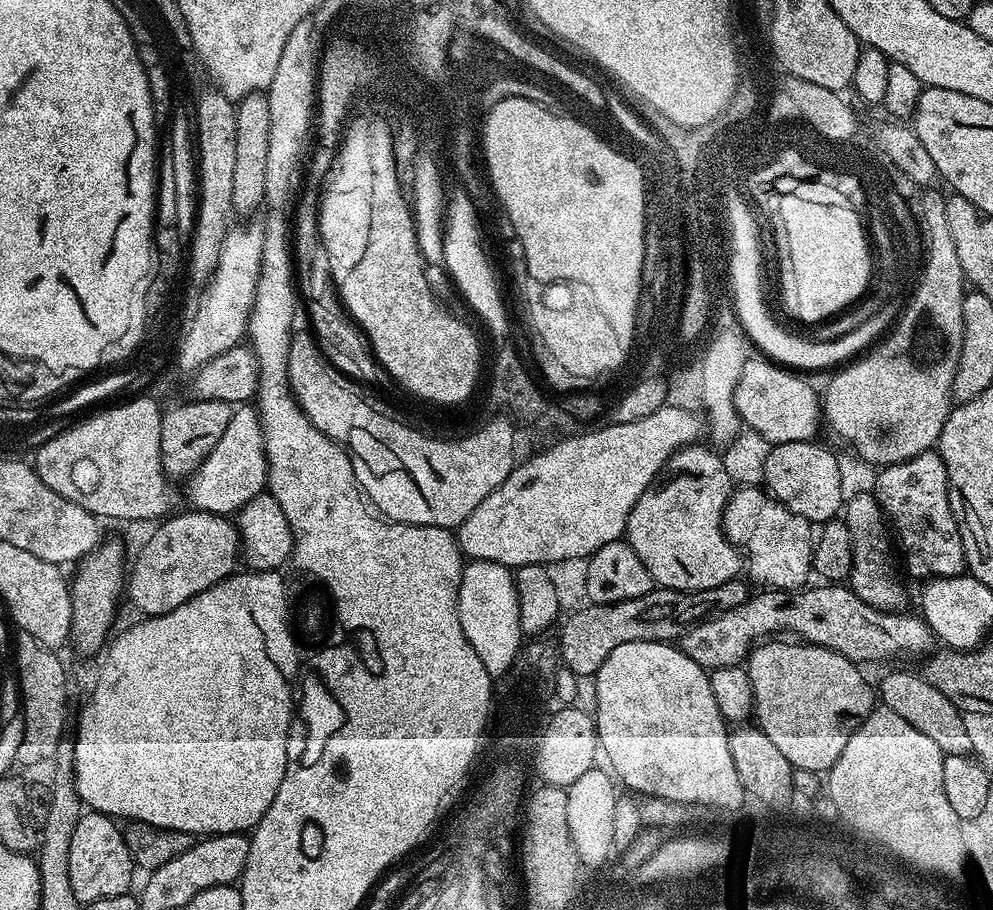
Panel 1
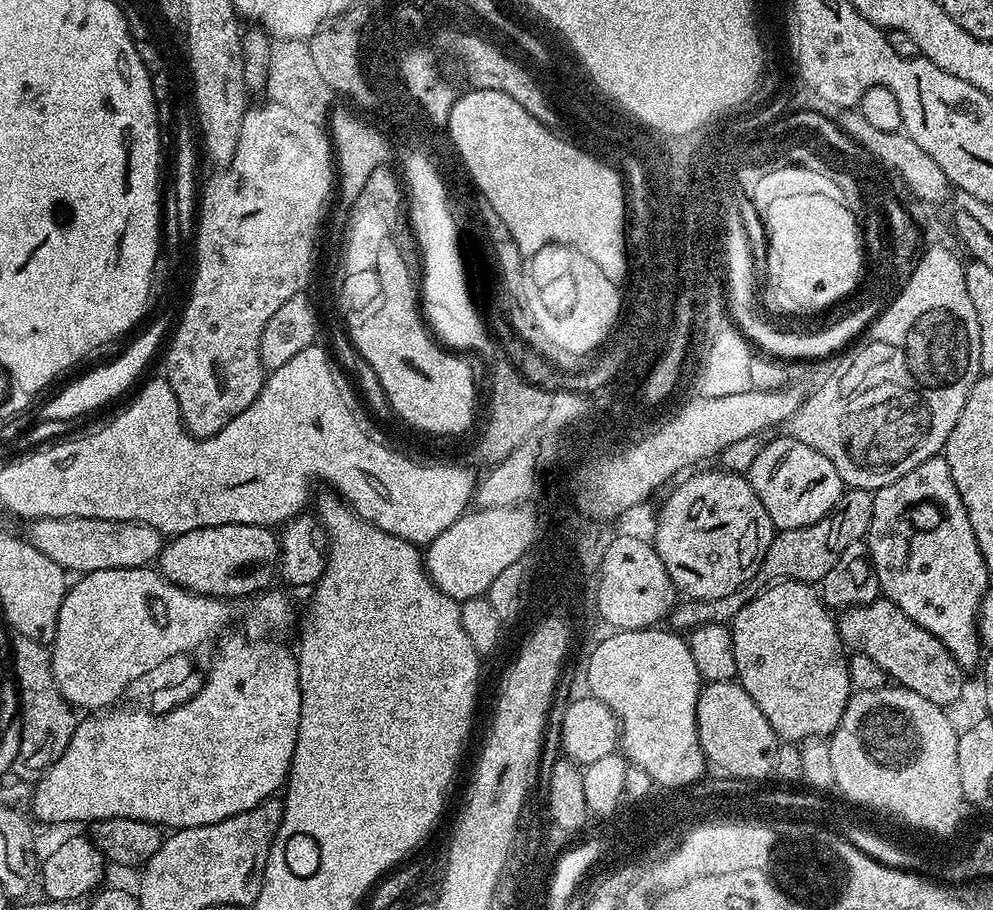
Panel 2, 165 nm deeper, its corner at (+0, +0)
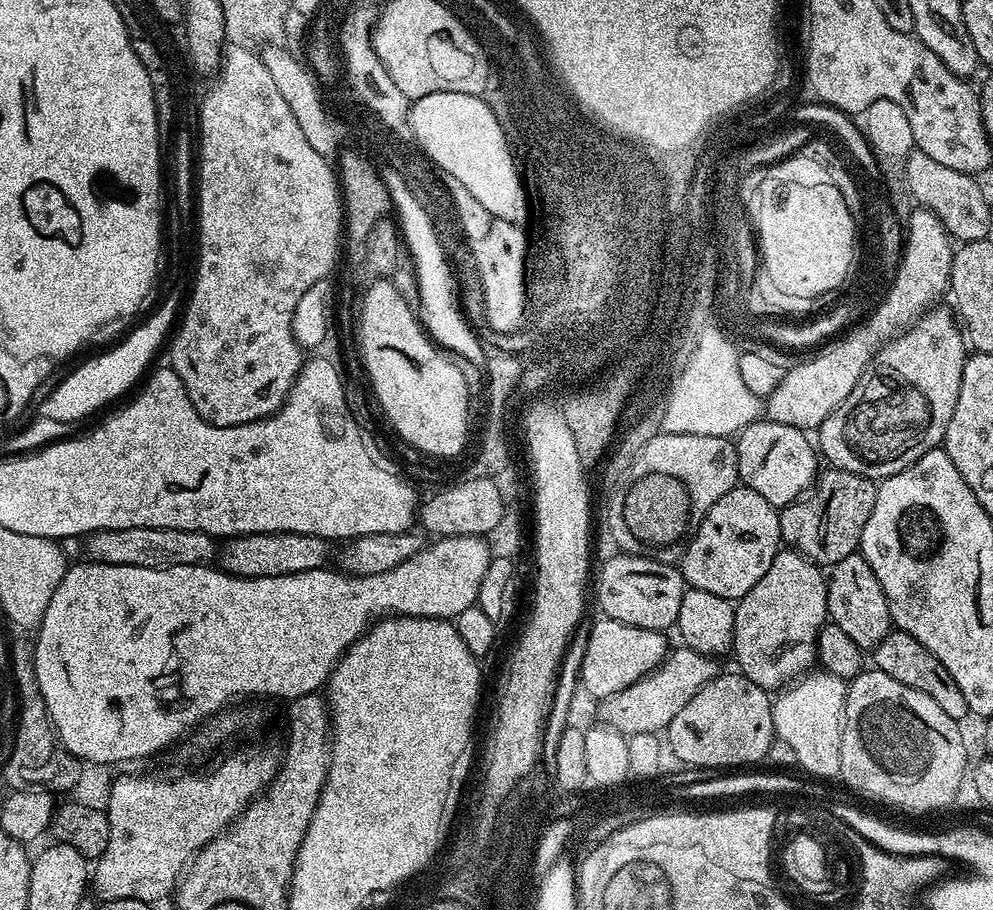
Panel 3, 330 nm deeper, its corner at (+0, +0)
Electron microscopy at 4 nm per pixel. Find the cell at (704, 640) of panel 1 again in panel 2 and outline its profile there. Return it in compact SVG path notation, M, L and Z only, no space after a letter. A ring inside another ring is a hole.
M887 598L857 608L843 609L838 616L838 627L841 640L853 653L861 652L866 654L866 658L874 658L874 662L878 662L878 666L889 681L895 682L899 687L914 690L914 694L922 694L926 702L934 702L938 707L947 709L949 705L955 703L962 692L966 672L954 658L954 654L950 654L943 642L934 638L934 634L930 634L930 630L922 630L922 626L906 618L906 614L902 614L902 610L898 610L898 606L894 606L894 602Z

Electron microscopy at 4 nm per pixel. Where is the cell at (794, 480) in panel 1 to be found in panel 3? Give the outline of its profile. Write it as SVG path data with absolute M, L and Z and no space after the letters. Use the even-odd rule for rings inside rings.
M761 418L735 437L738 470L743 487L754 490L779 510L793 504L815 485L818 475L818 452L807 440L805 429Z

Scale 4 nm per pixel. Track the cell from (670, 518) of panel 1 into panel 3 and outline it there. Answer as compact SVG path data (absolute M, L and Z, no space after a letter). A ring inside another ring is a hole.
M737 486L714 502L698 530L687 541L684 559L679 561L678 567L684 573L688 588L706 590L718 594L718 598L735 602L770 570L770 562L774 562L781 548L779 511L766 502L762 494Z

